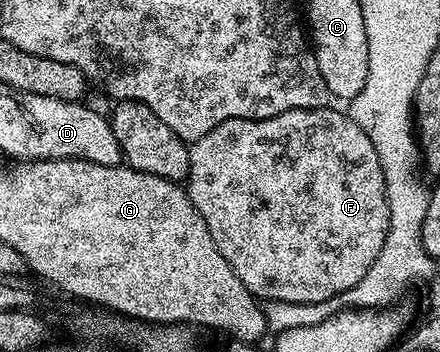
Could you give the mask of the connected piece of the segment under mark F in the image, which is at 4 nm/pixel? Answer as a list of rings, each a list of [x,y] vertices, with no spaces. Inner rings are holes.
[[[335,107],[299,108],[286,110],[277,116],[261,120],[246,118],[230,118],[210,134],[202,134],[202,138],[191,141],[188,157],[188,179],[186,191],[192,199],[192,205],[202,214],[202,222],[206,222],[206,230],[210,230],[210,238],[214,238],[214,246],[218,246],[218,254],[230,262],[234,274],[242,278],[242,286],[250,290],[253,296],[261,302],[277,300],[290,303],[323,302],[334,295],[342,294],[362,281],[372,263],[378,258],[388,233],[388,199],[386,198],[386,182],[382,174],[382,166],[378,162],[378,154],[374,150],[374,142],[366,138],[366,130],[354,122],[347,111],[335,112]]]

